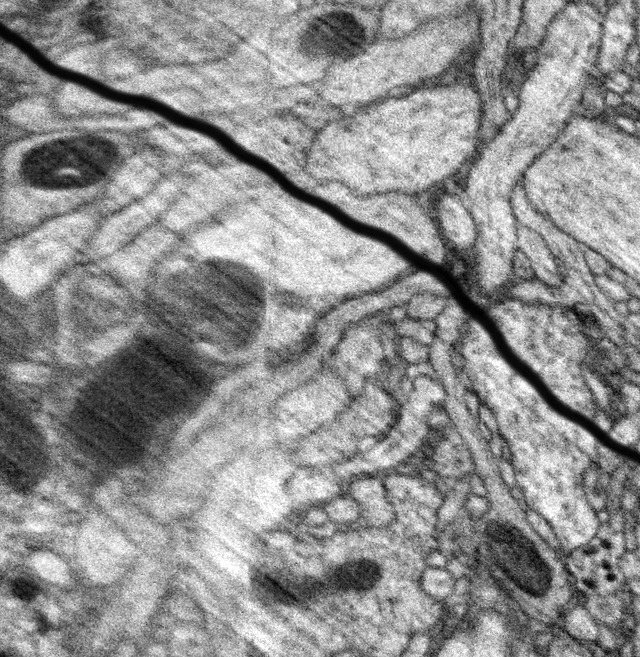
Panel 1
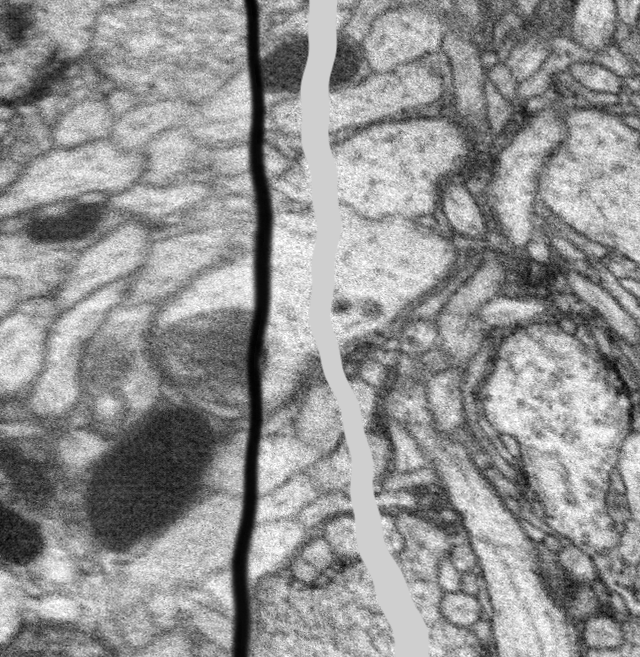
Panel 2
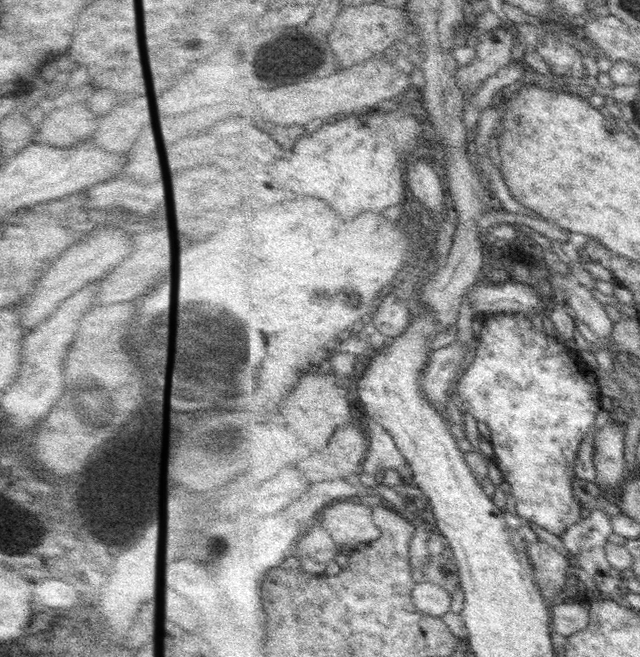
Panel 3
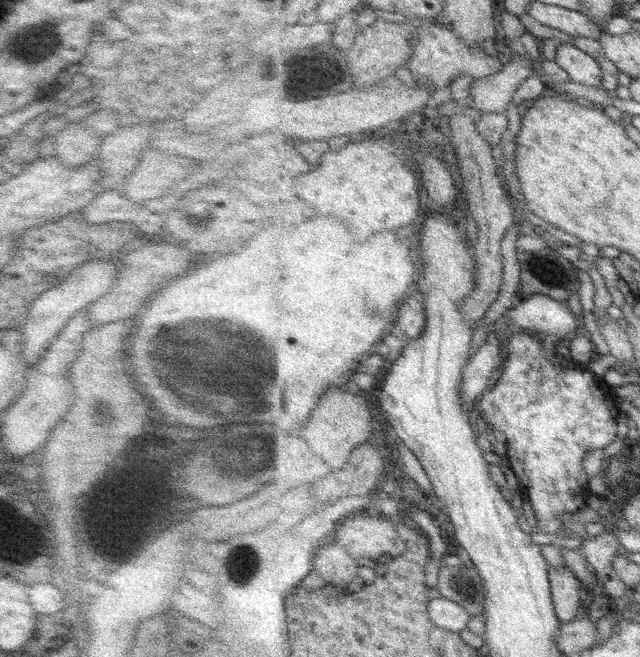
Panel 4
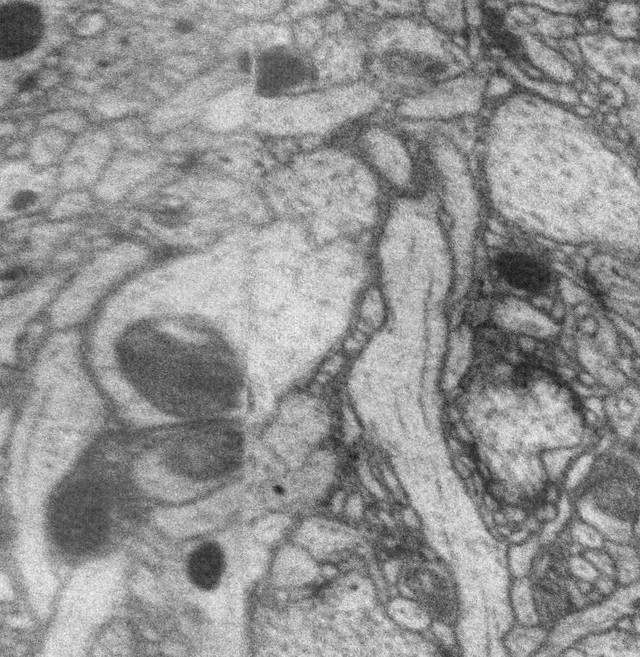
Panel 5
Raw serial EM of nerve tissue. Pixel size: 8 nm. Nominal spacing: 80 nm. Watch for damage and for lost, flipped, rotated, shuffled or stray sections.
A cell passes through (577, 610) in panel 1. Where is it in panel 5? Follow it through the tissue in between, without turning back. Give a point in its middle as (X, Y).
(523, 642)

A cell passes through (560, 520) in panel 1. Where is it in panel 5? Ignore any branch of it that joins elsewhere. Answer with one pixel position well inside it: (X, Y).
(513, 422)

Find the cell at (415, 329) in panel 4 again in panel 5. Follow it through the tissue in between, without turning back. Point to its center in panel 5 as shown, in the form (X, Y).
(372, 311)

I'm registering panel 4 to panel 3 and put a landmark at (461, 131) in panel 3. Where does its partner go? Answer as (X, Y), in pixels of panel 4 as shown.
(486, 145)

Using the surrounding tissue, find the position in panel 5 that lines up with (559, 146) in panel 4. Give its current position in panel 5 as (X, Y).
(532, 146)

